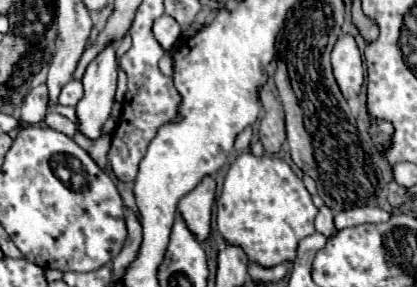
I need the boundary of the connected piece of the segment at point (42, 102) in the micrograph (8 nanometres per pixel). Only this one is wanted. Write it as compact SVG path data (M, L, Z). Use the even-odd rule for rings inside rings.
M38 84L26 94L24 104L20 108L20 118L24 124L40 124L44 122L46 110L48 110L48 88L46 84Z

